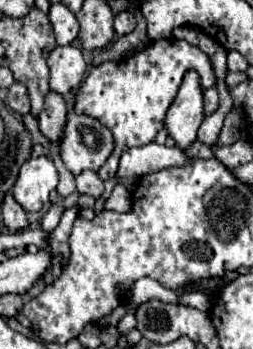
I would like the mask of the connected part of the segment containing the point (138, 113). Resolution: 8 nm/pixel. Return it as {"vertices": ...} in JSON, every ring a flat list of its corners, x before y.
{"vertices":[[179,39,155,41,147,49,119,63,101,63,89,73,85,85,79,87,74,111,95,117,113,133,115,149,103,169,97,171,103,181,117,174,119,157,127,147,141,147,155,139,157,131,163,127,165,113,173,103,187,69,197,69,197,73,201,75,203,89,215,85,216,78,209,57,199,47]]}

